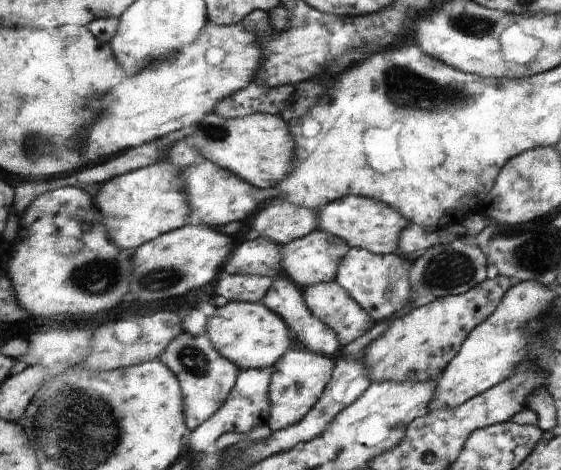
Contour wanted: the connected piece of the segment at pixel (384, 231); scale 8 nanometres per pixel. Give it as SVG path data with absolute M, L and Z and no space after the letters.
M347 195L316 209L316 212L319 214L319 230L343 238L349 247L381 255L397 253L402 232L411 225L407 218L403 218L403 214L399 214L399 210L393 210L385 202L363 196Z

